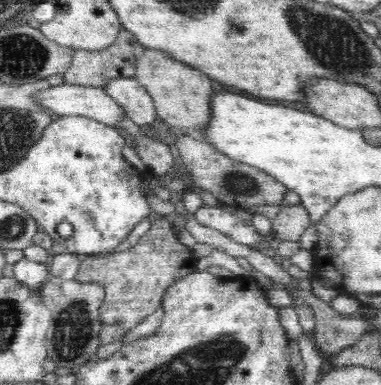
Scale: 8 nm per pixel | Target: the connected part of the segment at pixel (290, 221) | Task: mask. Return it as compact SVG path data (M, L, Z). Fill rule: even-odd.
M300 204L282 208L271 220L271 228L279 240L296 242L312 222L307 210Z

